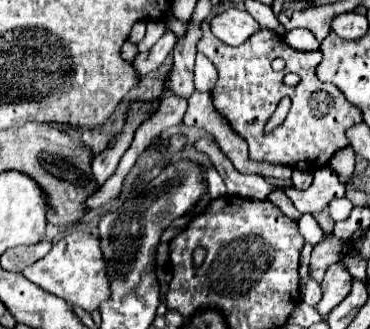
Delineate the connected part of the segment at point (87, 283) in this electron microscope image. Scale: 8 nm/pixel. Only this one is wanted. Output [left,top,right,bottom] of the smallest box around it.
[23,232,111,312]

